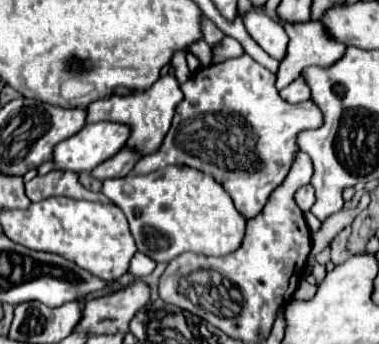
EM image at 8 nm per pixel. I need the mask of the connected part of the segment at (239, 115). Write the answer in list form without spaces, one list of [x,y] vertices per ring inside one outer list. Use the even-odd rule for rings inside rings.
[[[247,53],[235,59],[227,59],[219,65],[197,69],[185,83],[181,83],[181,91],[185,99],[179,103],[175,111],[171,129],[161,149],[153,155],[139,159],[137,165],[133,167],[133,173],[135,175],[153,173],[169,165],[187,165],[187,167],[211,173],[215,181],[221,183],[225,191],[231,195],[231,199],[235,201],[237,209],[245,215],[245,219],[255,217],[263,209],[271,191],[289,173],[291,161],[297,153],[295,135],[303,129],[321,127],[323,115],[319,107],[313,101],[305,101],[297,105],[283,101],[275,89],[275,75],[265,67],[261,67],[257,61],[253,61]]]

